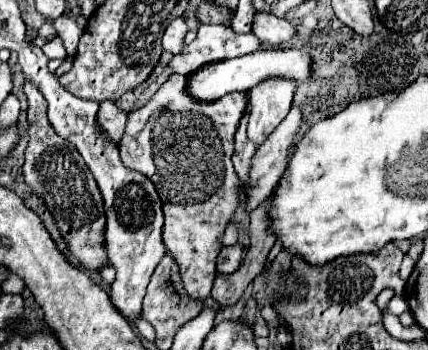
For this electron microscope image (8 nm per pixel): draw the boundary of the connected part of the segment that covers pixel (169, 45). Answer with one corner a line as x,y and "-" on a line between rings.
177,17
169,23
169,27
163,33
163,49
169,53
179,53
183,49
183,37
187,33
187,25
183,17

